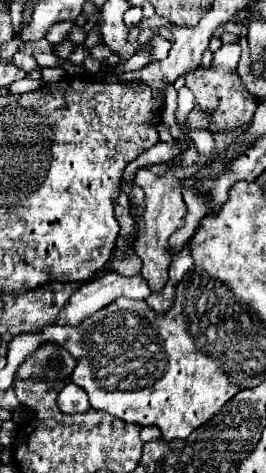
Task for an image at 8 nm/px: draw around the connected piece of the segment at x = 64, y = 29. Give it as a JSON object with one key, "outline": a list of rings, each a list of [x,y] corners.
{"outline":[[[65,21],[65,23],[55,23],[49,31],[47,31],[47,35],[45,35],[45,39],[49,41],[49,43],[53,43],[53,45],[57,45],[57,43],[61,43],[65,37],[67,37],[67,33],[69,33],[69,29],[73,27],[73,21]]]}

